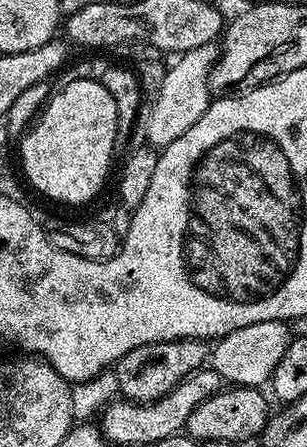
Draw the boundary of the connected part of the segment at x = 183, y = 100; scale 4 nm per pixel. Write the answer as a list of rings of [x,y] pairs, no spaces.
[[[215,45],[194,48],[190,52],[179,55],[173,61],[176,63],[165,69],[162,88],[156,99],[150,103],[152,115],[144,126],[144,134],[148,137],[145,138],[147,145],[153,148],[169,146],[174,140],[178,140],[178,136],[182,136],[182,132],[190,132],[190,128],[198,124],[198,120],[206,112],[210,101],[208,77],[216,62],[217,53]]]

